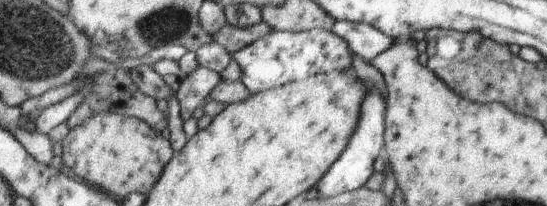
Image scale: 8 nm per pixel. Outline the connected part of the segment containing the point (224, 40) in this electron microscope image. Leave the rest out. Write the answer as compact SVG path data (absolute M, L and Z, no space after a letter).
M260 21L258 24L243 29L230 25L224 26L222 30L217 30L216 34L212 36L214 42L232 54L267 34L272 34L270 26L264 21Z

